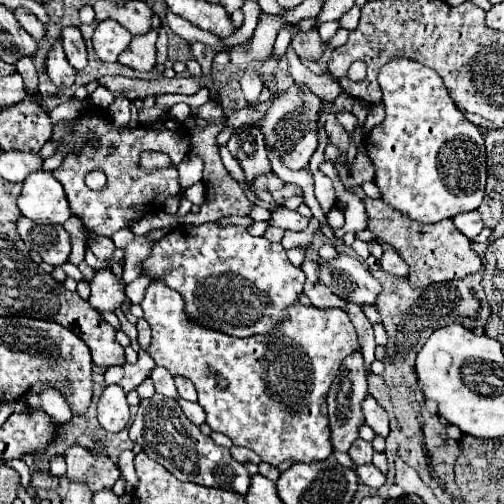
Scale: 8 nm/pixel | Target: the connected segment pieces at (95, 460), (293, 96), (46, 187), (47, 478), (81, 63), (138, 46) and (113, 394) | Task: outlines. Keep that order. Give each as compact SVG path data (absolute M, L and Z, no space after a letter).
M77 445L65 451L65 463L67 463L65 477L69 481L87 483L91 491L113 487L113 483L119 479L119 467L113 465L113 461L107 455L103 453L93 455Z
M291 85L285 93L281 93L267 113L261 119L261 133L265 137L267 147L273 151L281 163L293 171L301 171L307 167L313 151L317 149L317 119L321 111L321 99L309 91L305 85Z
M37 171L23 181L17 207L25 217L40 224L63 225L71 217L63 185L51 171Z
M35 471L35 473L33 473L33 487L53 489L53 487L57 487L57 477L53 477L53 475L49 475L49 473Z
M63 27L63 33L61 33L61 41L63 41L63 49L65 49L65 55L69 59L69 63L81 71L85 65L87 65L87 51L85 51L85 41L83 41L83 35L79 31L79 27Z
M151 29L149 35L133 37L131 45L121 53L117 61L139 71L151 71L155 65L155 41L157 41L155 29Z
M107 385L97 403L99 425L107 431L121 431L129 421L127 395L119 385Z

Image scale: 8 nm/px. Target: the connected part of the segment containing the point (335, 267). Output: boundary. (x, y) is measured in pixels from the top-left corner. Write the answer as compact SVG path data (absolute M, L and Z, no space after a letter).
M339 253L329 261L319 259L317 265L319 279L345 301L357 305L375 303L375 297L381 291L381 287L357 257Z

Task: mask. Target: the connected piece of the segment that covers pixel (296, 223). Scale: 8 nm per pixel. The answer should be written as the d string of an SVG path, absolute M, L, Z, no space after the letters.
M277 207L271 213L271 219L267 223L269 225L277 225L281 229L289 229L289 231L303 231L303 229L307 229L309 219L301 217L297 211L291 211L287 207Z

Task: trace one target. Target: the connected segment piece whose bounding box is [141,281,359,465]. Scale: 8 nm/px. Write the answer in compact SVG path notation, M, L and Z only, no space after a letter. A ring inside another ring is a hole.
M153 281L147 287L145 299L141 301L143 317L151 325L151 345L149 355L151 359L165 367L169 373L183 375L193 381L199 393L199 405L207 413L207 425L227 435L233 445L247 447L255 451L261 461L269 465L279 465L283 461L293 463L317 463L325 461L331 451L329 441L329 419L327 419L327 403L325 395L341 367L341 361L359 349L357 335L353 329L353 323L349 321L347 313L343 309L317 309L317 307L305 307L301 303L295 303L289 307L287 317L267 335L253 335L253 337L231 337L221 331L213 331L209 327L201 327L197 321L189 319L185 315L185 301L177 291L167 287L165 283ZM209 373L219 373L227 381L227 387L221 389L217 381Z

